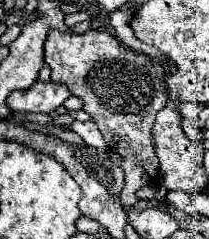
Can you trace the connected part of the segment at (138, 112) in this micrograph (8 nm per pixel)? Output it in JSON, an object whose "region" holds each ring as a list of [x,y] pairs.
{"region":[[[51,30],[45,42],[45,62],[51,68],[51,82],[67,84],[69,92],[83,100],[83,110],[97,124],[109,152],[121,156],[121,168],[125,172],[121,204],[137,204],[137,190],[159,178],[151,126],[155,122],[155,114],[163,110],[169,100],[165,88],[165,68],[149,56],[137,54],[135,50],[119,44],[105,30],[89,30],[81,36]]]}

